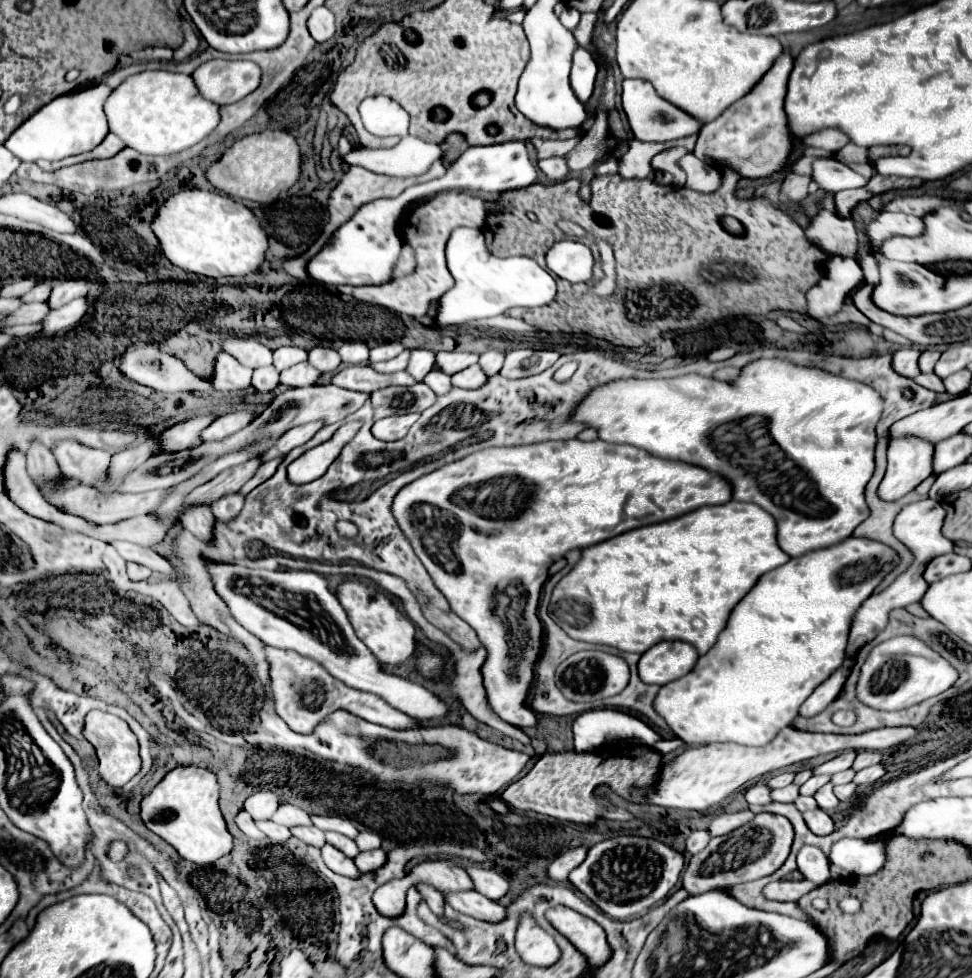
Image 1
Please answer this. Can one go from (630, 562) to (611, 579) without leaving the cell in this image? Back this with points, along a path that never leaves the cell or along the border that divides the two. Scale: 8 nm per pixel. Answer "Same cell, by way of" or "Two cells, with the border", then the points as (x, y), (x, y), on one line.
Same cell, by way of (619, 569)

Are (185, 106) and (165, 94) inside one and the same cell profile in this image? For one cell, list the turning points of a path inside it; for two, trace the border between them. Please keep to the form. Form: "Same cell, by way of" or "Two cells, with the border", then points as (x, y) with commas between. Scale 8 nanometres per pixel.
Same cell, by way of (176, 98)

